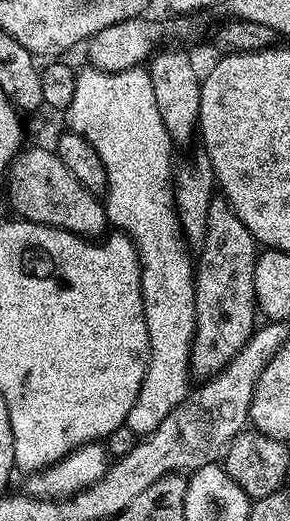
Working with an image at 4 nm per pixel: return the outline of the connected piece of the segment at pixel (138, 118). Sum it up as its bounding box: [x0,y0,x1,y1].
[66,67,196,435]

